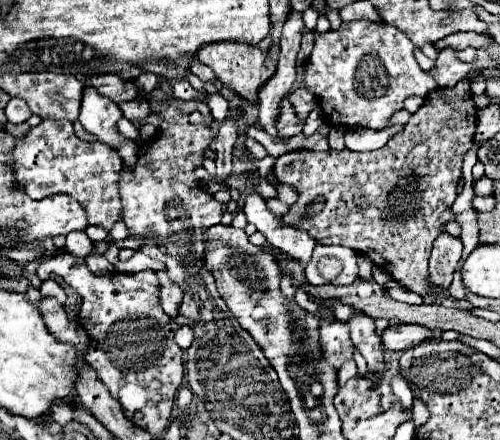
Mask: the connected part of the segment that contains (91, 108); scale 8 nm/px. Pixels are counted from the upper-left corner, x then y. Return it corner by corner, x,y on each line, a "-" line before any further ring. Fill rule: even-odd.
84,87
84,99
78,121
88,133
96,135
100,143
114,147
122,157
124,167
132,171
132,167
138,161
138,145
132,139
126,139
118,131
116,125
120,119
122,119
122,111
112,99
104,99
102,95
96,95
92,87

